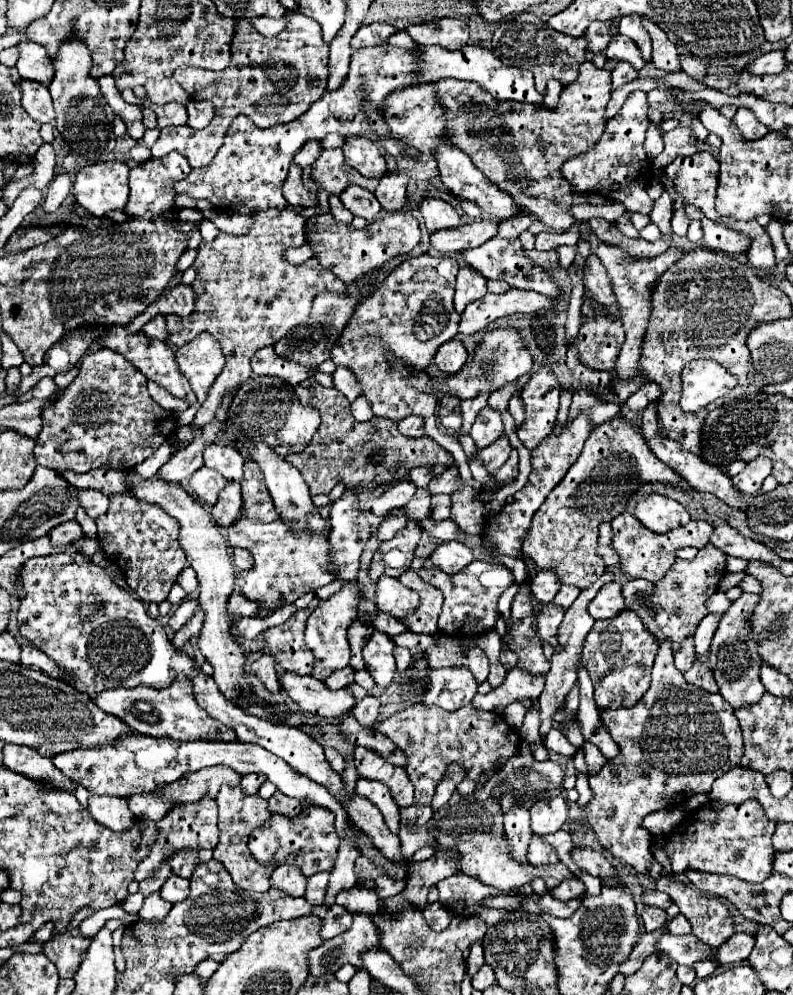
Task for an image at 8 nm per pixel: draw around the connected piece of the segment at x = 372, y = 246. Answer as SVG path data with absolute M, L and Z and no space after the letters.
M329 212L307 220L307 242L315 258L323 268L331 270L345 284L359 282L367 274L379 270L397 254L409 254L419 242L419 238L419 224L411 212L385 214L383 218L377 218L361 230L353 230L349 224L335 222L335 218Z

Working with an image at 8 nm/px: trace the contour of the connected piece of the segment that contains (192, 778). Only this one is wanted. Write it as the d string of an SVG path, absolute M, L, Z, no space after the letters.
M211 766L203 768L199 772L189 772L183 778L179 778L175 784L167 784L163 788L153 790L151 794L163 796L165 800L179 800L179 802L197 802L201 796L215 798L215 792L219 792L221 784L237 786L241 774L235 774L235 770L227 766Z

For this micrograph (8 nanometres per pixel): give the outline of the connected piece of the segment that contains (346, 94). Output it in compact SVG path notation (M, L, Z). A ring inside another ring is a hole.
M387 44L375 46L371 50L355 50L351 54L347 82L343 82L343 86L335 90L335 94L323 94L323 98L315 102L315 106L311 106L311 110L307 110L303 118L265 130L257 128L245 114L235 116L223 138L223 146L219 148L211 164L199 170L191 170L185 180L175 182L173 190L177 194L189 194L191 198L209 200L219 212L251 214L255 210L285 208L287 200L281 194L283 178L287 176L293 156L309 138L321 140L329 132L337 132L341 136L359 134L365 138L375 138L375 132L371 132L365 110L361 106L363 100L373 102L375 108L383 110L383 98L391 90L415 86L419 82L433 82L439 78L473 80L487 92L491 92L497 100L543 104L543 96L535 90L533 74L529 70L505 66L499 58L495 58L491 50L477 44L467 44L455 52L439 46L417 46L415 50L403 50Z

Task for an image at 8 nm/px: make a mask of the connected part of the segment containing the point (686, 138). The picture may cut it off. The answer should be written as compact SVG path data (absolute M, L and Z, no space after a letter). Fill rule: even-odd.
M675 128L667 134L663 134L665 148L659 154L659 158L653 158L653 168L663 170L669 162L673 162L677 156L691 156L697 152L695 146L695 136L691 134L689 128Z

